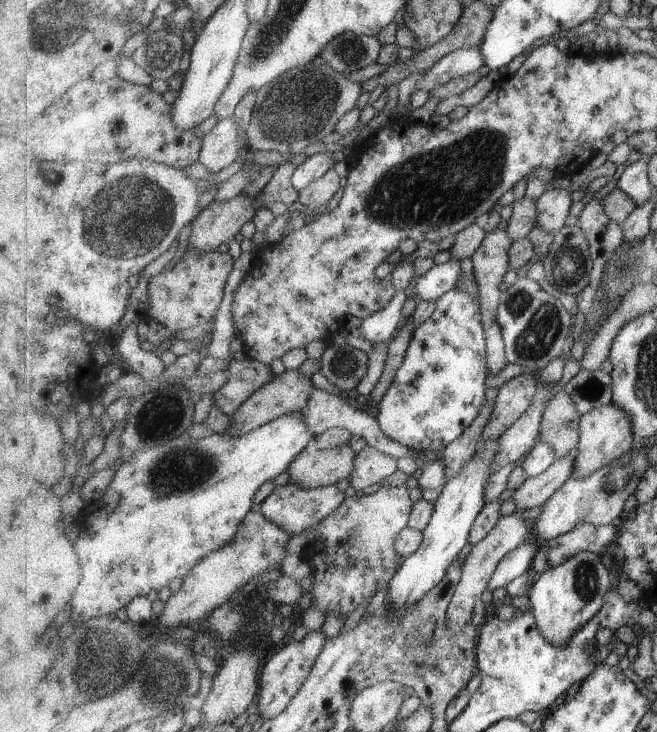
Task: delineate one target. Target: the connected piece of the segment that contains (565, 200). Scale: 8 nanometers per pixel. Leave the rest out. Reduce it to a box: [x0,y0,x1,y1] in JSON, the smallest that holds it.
[537,188,573,233]

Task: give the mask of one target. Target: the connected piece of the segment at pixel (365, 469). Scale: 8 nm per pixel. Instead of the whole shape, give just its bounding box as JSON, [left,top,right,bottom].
[348,444,397,494]

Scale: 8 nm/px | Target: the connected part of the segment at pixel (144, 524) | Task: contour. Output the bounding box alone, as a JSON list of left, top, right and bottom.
[63,412,316,625]

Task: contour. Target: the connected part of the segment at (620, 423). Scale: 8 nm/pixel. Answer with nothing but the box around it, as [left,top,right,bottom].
[573,403,636,480]

